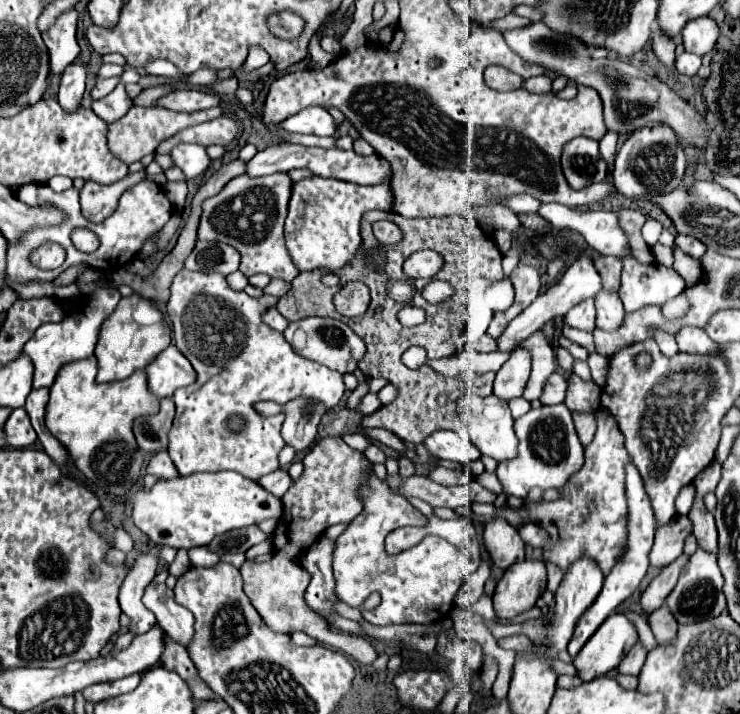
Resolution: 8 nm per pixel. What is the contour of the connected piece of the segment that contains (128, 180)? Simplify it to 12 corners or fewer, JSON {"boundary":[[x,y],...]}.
{"boundary":[[129,173],[113,185],[87,181],[79,191],[83,217],[97,223],[115,211],[123,191],[143,181]]}

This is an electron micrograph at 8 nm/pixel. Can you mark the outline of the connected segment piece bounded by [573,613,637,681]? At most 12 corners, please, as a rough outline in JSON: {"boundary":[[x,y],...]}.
{"boundary":[[613,613],[573,659],[577,677],[593,681],[617,669],[637,631]]}

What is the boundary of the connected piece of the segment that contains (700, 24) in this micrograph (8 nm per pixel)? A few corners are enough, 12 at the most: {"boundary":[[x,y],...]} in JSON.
{"boundary":[[713,19],[689,21],[683,29],[683,47],[707,55],[719,37]]}

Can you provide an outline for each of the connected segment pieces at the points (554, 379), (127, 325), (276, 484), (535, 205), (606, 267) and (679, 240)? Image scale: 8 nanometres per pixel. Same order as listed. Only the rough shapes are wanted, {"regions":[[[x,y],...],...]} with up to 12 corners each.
{"regions":[[[551,373],[539,401],[543,405],[563,403],[567,379]],[[121,297],[95,347],[95,381],[127,379],[169,345],[156,304]],[[285,469],[259,479],[269,493],[283,497],[293,479]],[[531,197],[505,201],[515,213],[537,213],[541,203]],[[595,257],[605,289],[619,289],[621,261]],[[677,234],[674,243],[697,259],[706,252],[698,239]]]}

